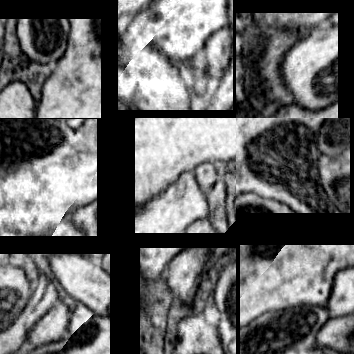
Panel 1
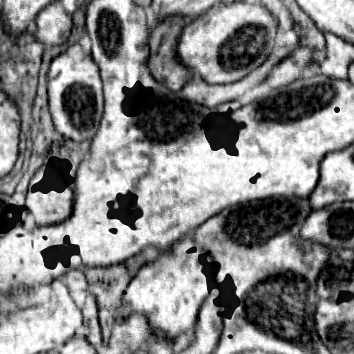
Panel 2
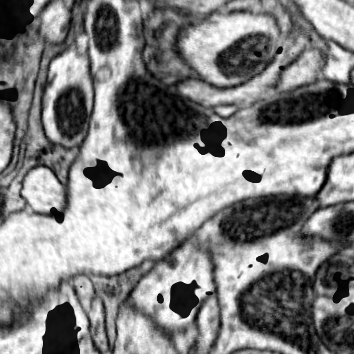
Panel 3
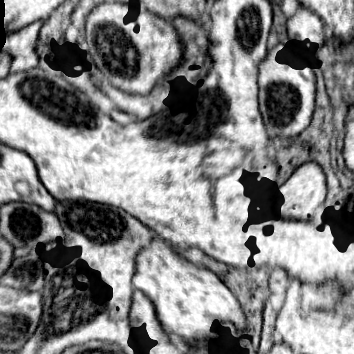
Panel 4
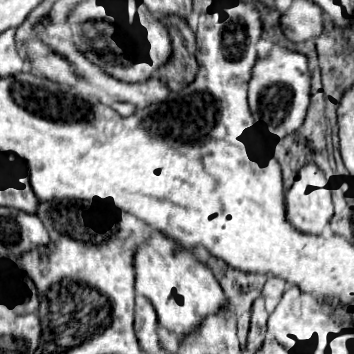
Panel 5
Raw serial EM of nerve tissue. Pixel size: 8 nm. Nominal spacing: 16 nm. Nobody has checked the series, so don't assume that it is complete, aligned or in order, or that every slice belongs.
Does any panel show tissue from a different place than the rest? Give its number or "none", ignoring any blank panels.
none

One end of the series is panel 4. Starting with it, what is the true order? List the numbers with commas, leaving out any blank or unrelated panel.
4, 2, 5, 3, 1

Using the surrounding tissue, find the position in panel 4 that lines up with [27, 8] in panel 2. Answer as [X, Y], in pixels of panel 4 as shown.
[331, 12]

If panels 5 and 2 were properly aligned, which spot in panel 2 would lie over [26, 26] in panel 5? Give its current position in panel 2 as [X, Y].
[315, 31]

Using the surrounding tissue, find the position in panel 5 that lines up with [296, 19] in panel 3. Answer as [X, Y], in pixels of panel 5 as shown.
[44, 7]

